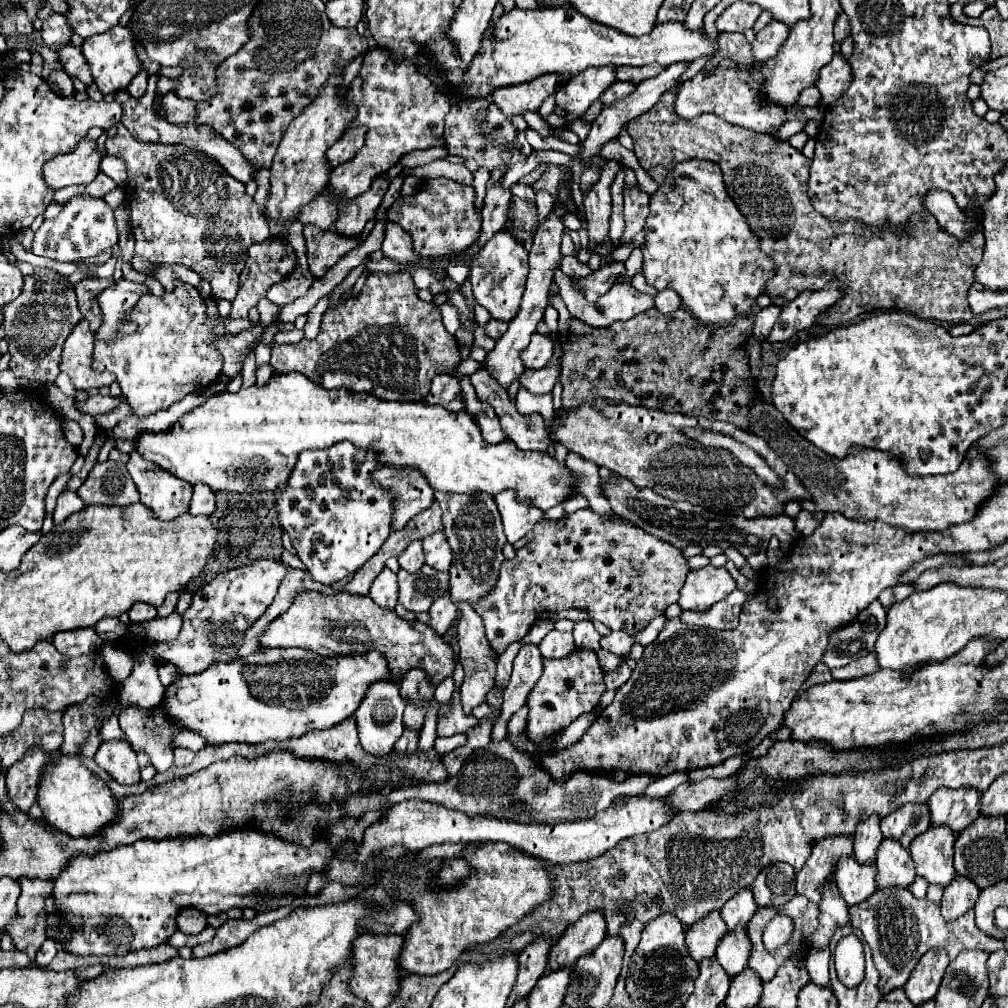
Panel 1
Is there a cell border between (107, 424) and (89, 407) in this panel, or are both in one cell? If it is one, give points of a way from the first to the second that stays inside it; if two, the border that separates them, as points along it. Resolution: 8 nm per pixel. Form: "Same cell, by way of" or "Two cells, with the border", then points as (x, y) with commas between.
Two cells, with the border (95, 418), (96, 416), (106, 414), (114, 410), (122, 402), (126, 401)

